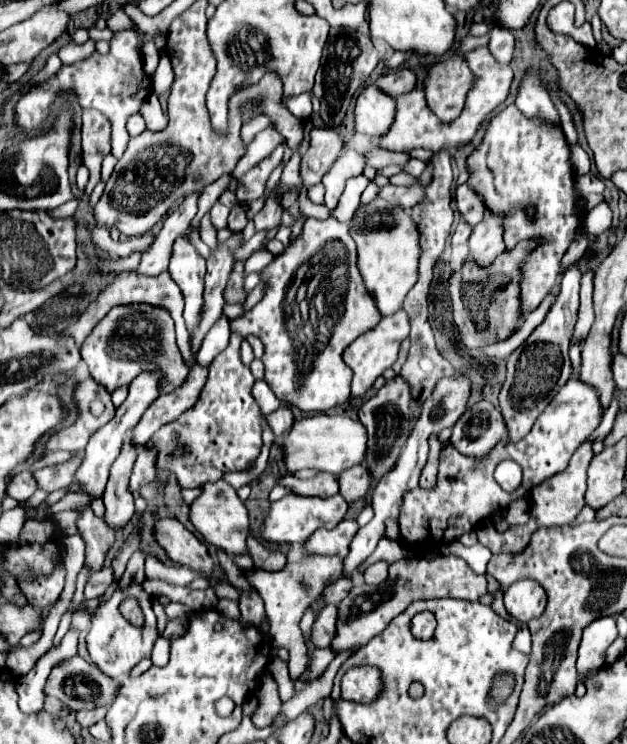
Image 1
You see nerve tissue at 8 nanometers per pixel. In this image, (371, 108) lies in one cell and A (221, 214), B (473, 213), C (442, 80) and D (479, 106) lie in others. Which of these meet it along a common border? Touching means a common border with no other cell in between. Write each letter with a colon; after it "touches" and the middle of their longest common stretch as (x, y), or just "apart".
A: apart
B: apart
C: apart
D: touches (392, 121)

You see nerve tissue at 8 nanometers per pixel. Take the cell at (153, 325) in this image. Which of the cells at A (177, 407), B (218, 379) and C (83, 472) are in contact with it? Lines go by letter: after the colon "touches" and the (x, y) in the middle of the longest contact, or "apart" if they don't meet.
A: touches (178, 387)
B: apart
C: touches (149, 371)

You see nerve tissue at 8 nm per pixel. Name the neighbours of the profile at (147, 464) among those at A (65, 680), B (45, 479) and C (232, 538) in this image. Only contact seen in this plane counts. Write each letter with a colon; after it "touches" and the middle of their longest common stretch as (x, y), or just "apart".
A: apart
B: apart
C: apart

